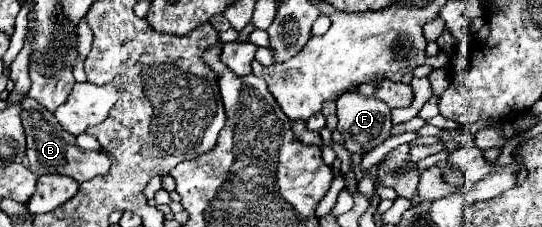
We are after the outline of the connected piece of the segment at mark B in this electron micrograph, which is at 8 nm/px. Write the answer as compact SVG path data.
M24 98L20 104L22 104L22 124L24 124L24 132L26 132L26 144L28 144L26 158L30 160L30 170L36 176L66 174L80 184L80 182L92 180L94 176L108 174L110 160L100 152L86 152L86 150L78 148L76 138L60 128L54 114L50 114L46 108L40 108L40 104L36 104L36 100Z

